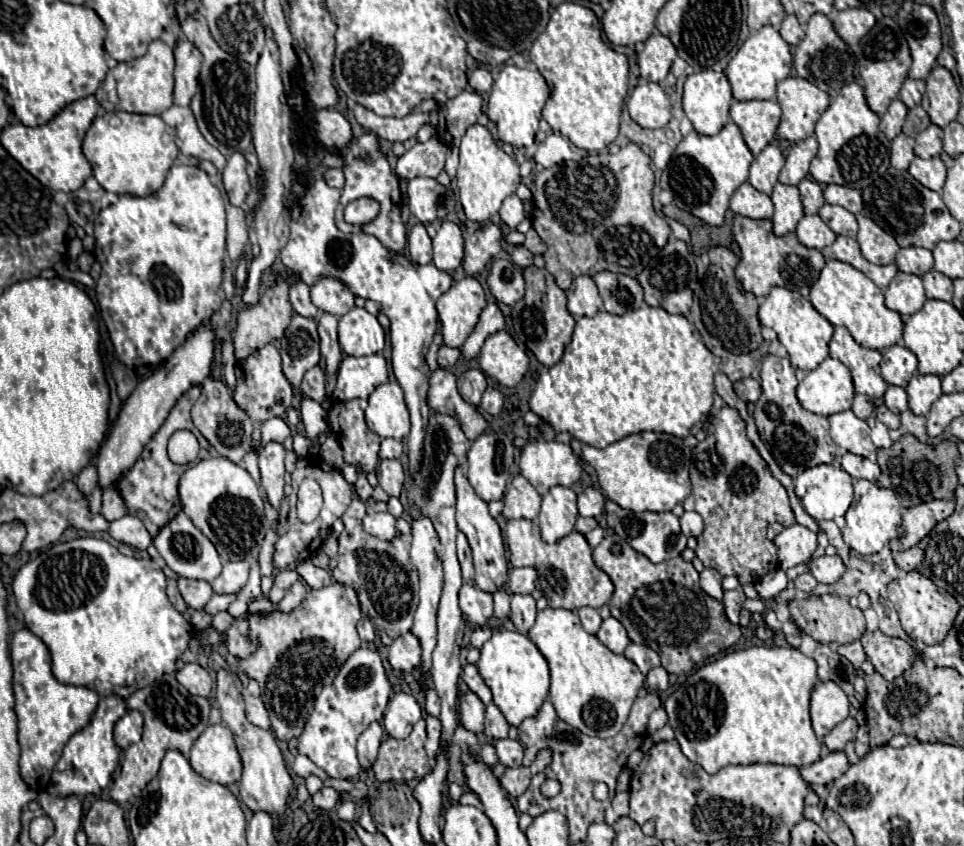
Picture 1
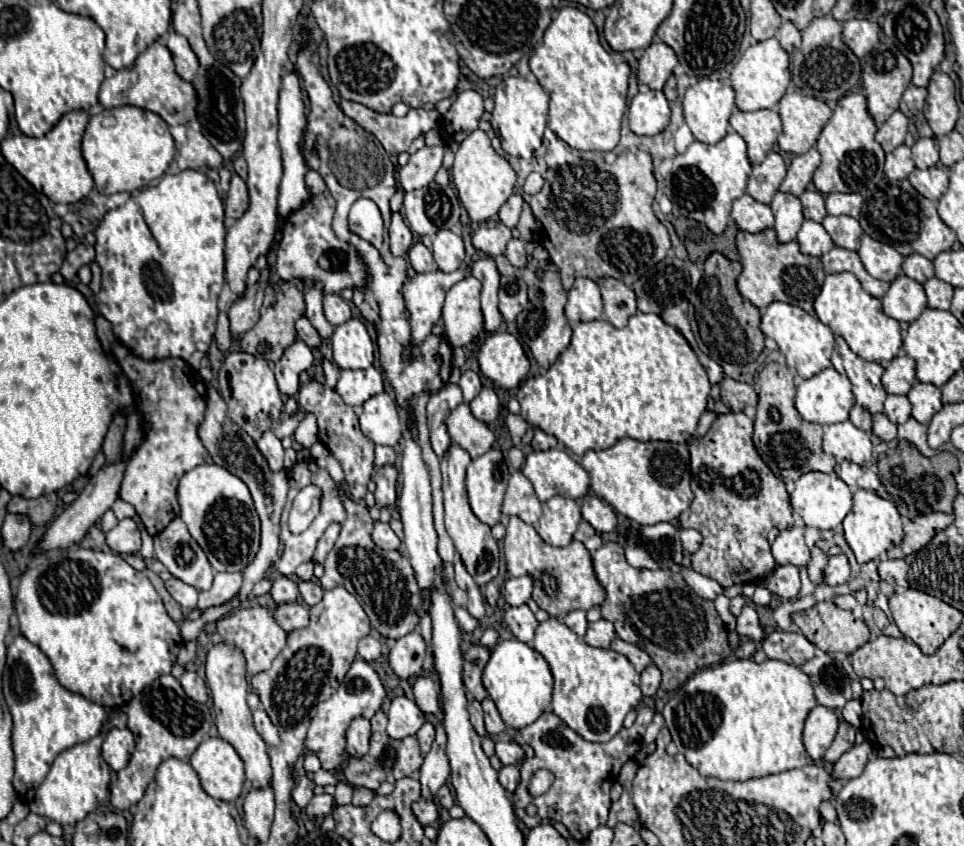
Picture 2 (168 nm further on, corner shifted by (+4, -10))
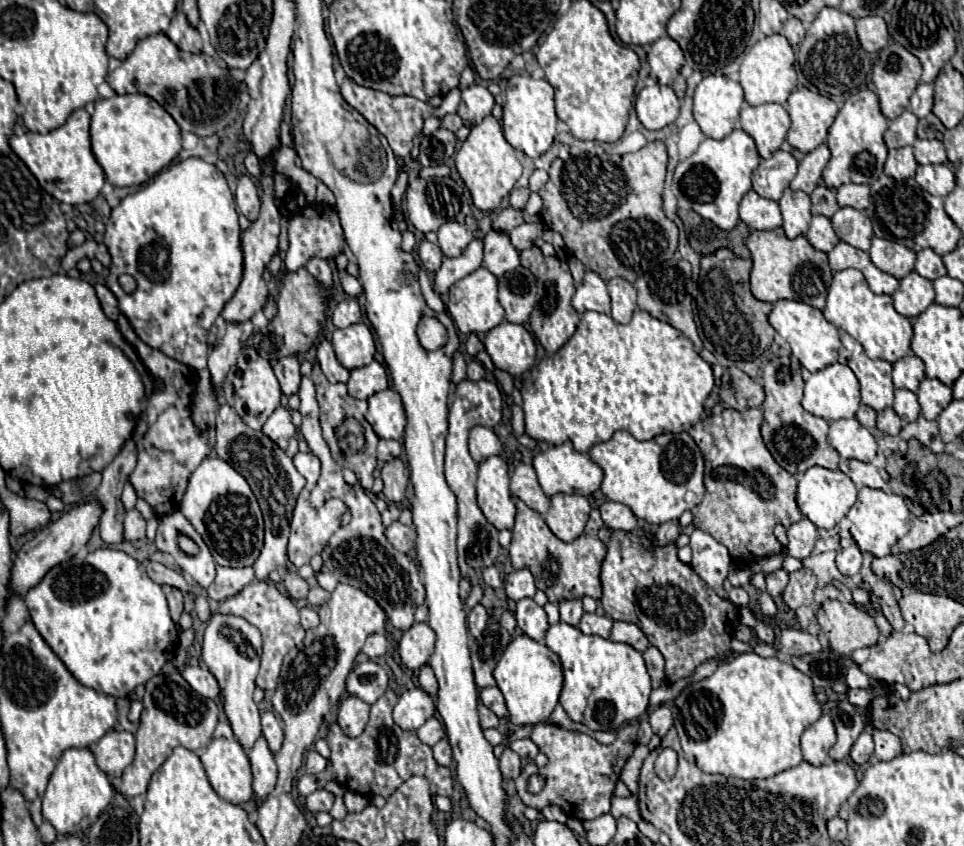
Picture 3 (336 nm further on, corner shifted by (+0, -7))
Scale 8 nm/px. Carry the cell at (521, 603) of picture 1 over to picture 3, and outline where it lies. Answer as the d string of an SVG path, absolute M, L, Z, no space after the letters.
M522 598L516 602L516 620L518 628L536 642L544 642L544 634L548 630L546 612L532 598Z

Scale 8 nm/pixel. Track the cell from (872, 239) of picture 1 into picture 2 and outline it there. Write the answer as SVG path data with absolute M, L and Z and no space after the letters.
M862 235L862 245L858 249L864 269L882 281L894 281L902 273L904 257L886 243L880 243L868 235Z

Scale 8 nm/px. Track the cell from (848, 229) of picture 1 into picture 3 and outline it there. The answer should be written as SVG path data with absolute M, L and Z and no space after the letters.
M840 208L832 218L832 226L836 230L836 236L860 250L870 248L870 238L872 238L872 222L864 216L864 212L856 208Z

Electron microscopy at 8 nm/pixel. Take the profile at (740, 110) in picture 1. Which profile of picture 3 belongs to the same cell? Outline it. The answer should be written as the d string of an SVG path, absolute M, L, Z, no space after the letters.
M782 104L744 106L740 112L740 128L748 132L762 158L770 158L786 138L790 116Z

